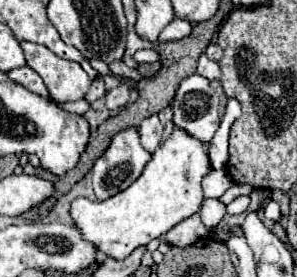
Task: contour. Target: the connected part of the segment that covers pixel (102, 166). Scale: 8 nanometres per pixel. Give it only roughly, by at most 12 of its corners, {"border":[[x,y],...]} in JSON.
{"border":[[139,129],[111,137],[91,169],[99,201],[127,189],[151,161]]}

